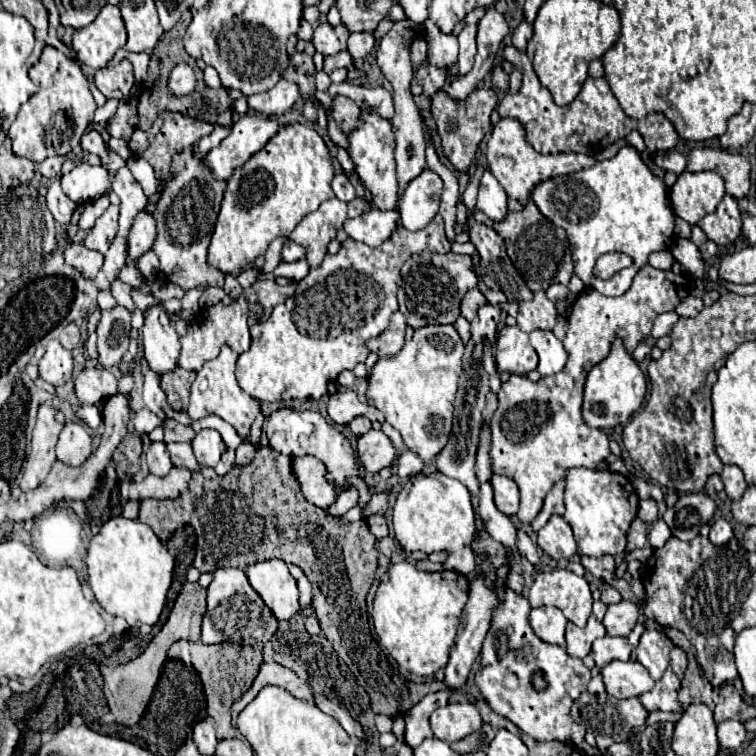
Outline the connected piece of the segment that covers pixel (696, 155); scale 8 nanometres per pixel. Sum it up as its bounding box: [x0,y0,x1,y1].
[689,148,749,200]

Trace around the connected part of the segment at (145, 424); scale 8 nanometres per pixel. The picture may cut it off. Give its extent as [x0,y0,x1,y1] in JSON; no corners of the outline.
[133,408,161,434]

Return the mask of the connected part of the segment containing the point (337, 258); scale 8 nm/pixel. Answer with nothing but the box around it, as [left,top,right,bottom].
[237,216,449,402]

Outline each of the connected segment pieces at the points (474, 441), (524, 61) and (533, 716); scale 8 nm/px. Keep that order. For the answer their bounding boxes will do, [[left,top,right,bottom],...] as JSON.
[[435,304,499,512],[499,46,641,156],[475,552,591,744]]

